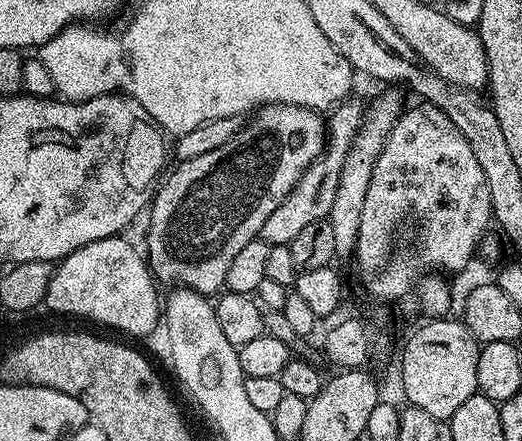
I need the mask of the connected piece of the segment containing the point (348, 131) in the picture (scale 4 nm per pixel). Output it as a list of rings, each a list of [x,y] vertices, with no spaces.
[[[355,100],[341,102],[328,114],[326,127],[326,146],[322,149],[322,155],[311,164],[300,176],[300,180],[288,192],[286,202],[264,220],[264,228],[260,235],[263,242],[271,246],[289,246],[292,240],[296,240],[297,234],[308,228],[308,224],[316,224],[321,218],[329,219],[332,200],[336,200],[336,190],[340,188],[340,172],[344,169],[344,160],[348,157],[348,150],[352,148],[352,142],[356,140],[356,134],[360,132],[364,106]]]

